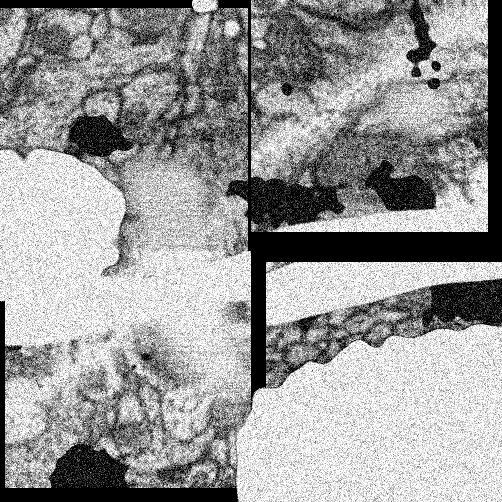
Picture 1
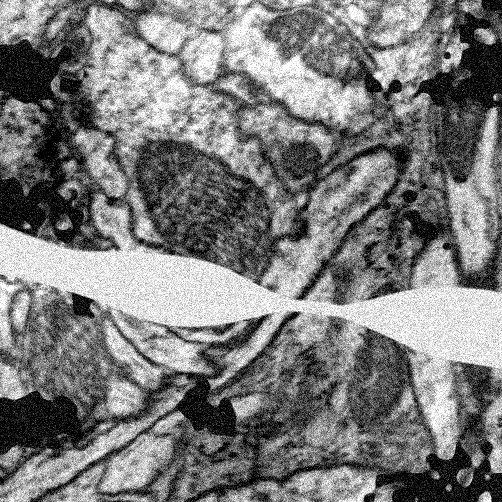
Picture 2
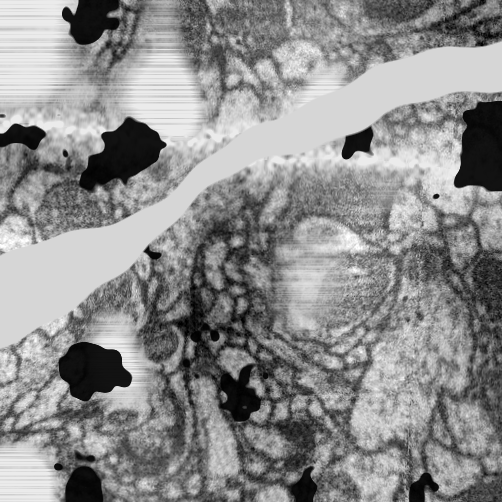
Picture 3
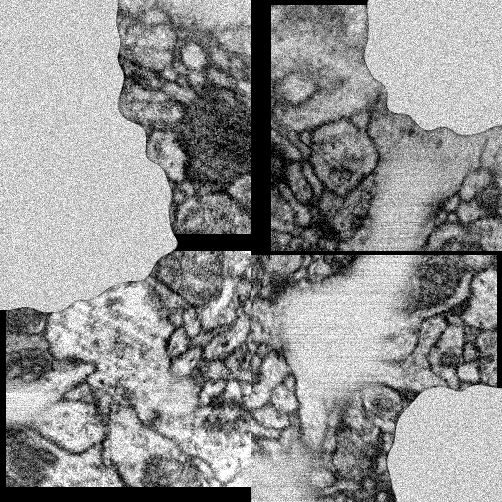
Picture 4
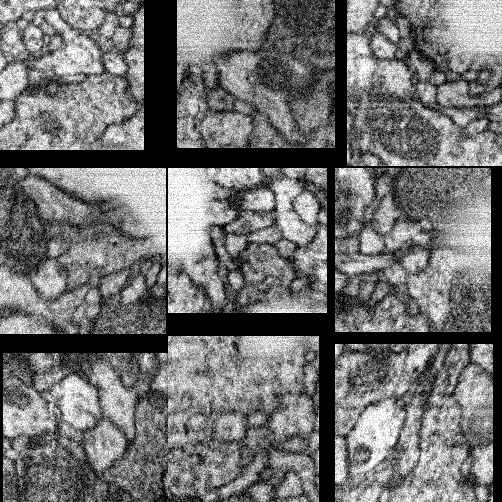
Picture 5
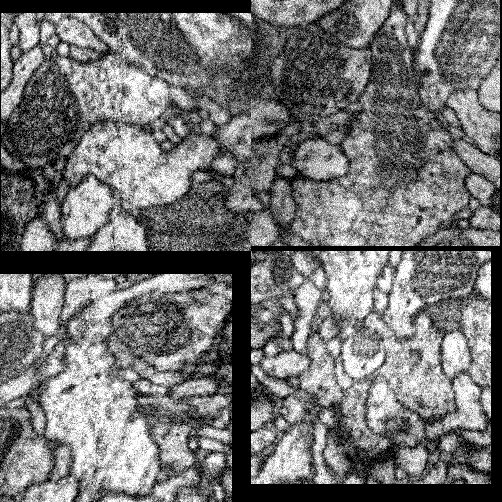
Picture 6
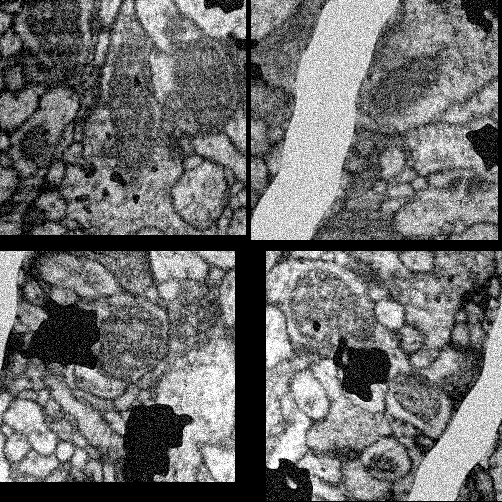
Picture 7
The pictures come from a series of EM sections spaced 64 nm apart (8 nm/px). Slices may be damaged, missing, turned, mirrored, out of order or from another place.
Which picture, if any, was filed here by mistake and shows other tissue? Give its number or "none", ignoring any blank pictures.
2

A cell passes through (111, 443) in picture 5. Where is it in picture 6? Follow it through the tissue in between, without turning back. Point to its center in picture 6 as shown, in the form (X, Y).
(48, 295)

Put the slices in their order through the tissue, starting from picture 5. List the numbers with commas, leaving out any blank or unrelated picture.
5, 1, 4, 7, 3, 6

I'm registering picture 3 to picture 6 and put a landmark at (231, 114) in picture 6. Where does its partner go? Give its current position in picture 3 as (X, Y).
(324, 47)

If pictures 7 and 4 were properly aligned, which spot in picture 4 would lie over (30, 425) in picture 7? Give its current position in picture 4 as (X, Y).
(268, 379)

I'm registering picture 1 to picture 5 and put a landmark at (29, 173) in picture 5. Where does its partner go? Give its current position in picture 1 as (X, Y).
(290, 0)

